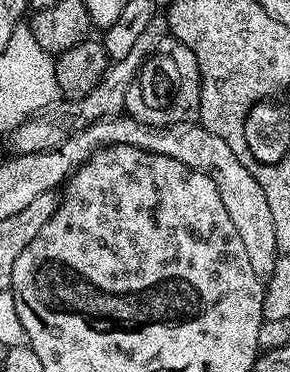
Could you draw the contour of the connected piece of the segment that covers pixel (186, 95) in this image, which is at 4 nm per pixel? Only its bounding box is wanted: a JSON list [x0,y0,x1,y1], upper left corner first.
[125,37,201,127]

